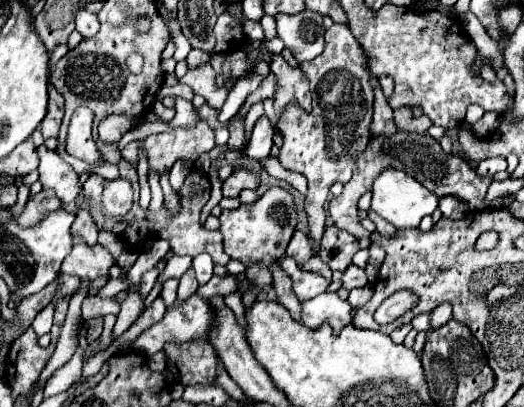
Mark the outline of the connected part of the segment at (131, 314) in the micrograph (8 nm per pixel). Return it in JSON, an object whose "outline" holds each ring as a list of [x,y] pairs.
{"outline":[[[129,285],[127,287],[127,297],[121,303],[121,311],[117,315],[117,323],[115,323],[113,335],[115,337],[123,335],[135,323],[135,319],[139,317],[141,311],[143,311],[143,303],[141,303],[141,297],[137,293],[137,285]]]}

